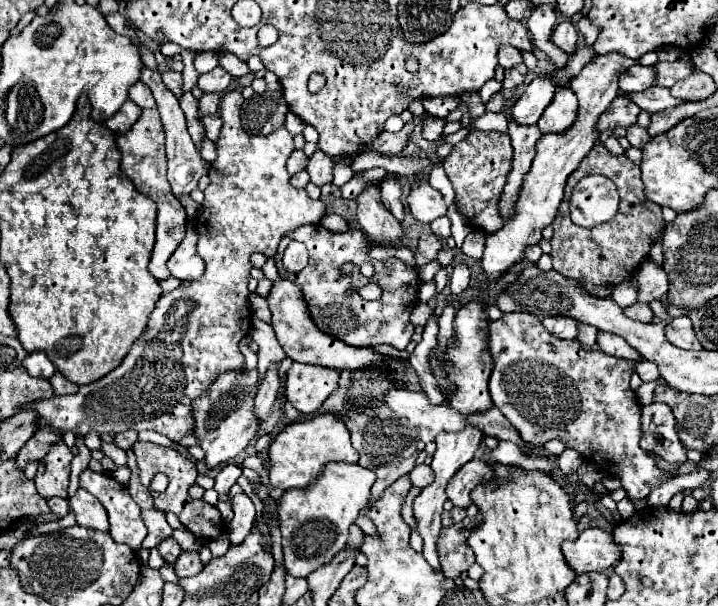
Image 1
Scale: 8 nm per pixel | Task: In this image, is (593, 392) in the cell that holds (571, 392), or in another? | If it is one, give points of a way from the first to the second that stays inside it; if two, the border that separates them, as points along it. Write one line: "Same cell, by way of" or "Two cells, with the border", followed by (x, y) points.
Same cell, by way of (574, 385)

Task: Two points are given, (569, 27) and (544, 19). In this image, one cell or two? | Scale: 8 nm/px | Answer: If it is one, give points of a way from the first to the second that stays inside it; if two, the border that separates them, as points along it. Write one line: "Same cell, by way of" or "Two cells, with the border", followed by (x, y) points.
Two cells, with the border (556, 27), (552, 33), (551, 40), (557, 45), (557, 48), (560, 48), (568, 55)

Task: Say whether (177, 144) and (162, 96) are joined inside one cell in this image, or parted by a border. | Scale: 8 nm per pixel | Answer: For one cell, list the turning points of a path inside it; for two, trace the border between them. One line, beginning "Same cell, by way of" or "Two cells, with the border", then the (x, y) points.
Same cell, by way of (178, 143)

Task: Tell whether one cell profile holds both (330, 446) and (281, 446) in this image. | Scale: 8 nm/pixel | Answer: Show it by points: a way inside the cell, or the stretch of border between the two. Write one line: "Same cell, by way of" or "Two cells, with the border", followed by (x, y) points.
Same cell, by way of (306, 444)

